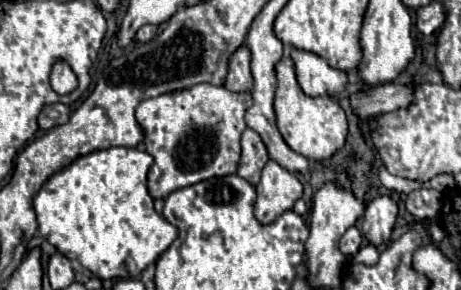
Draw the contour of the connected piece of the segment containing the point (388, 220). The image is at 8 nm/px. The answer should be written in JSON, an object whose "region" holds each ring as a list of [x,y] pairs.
{"region":[[[390,195],[376,197],[366,207],[366,215],[364,215],[364,223],[362,223],[364,239],[374,247],[388,243],[394,223],[396,223],[396,217],[398,217],[396,201]]]}

